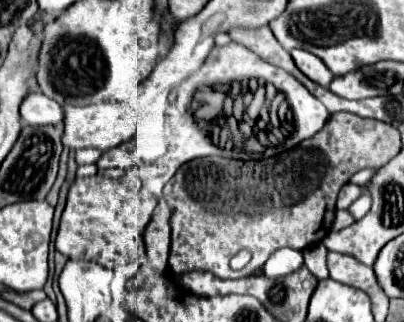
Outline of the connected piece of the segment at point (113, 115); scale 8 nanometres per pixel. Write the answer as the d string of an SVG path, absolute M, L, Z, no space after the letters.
M102 102L90 106L64 106L64 134L62 144L70 150L80 148L96 148L96 150L110 150L122 142L128 142L134 136L136 120L134 112L124 102Z

